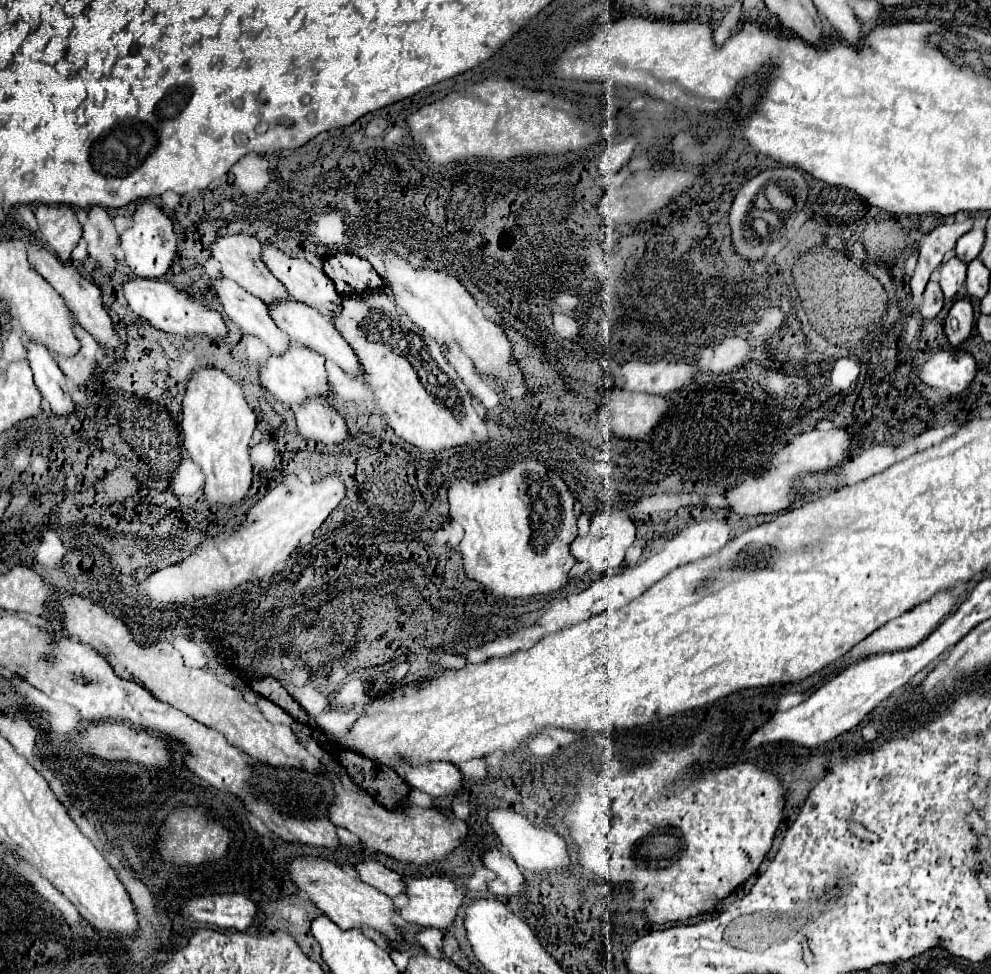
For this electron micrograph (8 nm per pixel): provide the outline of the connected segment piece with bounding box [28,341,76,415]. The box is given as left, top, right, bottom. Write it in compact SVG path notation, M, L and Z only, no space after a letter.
M30 341L28 343L28 363L34 373L34 383L40 389L44 401L48 401L48 407L58 415L74 413L76 407L66 389L64 373L52 359L50 351L44 345Z

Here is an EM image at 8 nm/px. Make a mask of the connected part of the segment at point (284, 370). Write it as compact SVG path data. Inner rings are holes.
M290 343L290 347L282 355L274 355L274 353L268 355L268 359L260 365L260 383L278 401L286 405L302 405L310 395L320 397L320 399L328 395L328 379L326 379L322 355L294 343Z

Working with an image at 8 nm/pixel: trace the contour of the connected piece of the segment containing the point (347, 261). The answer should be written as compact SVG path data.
M338 253L324 257L324 273L334 281L336 291L340 295L362 295L366 291L382 287L380 275L372 269L366 259L358 255Z

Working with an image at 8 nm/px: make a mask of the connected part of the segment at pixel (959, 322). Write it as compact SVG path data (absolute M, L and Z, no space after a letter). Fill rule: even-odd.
M968 297L956 299L944 321L944 331L948 335L950 345L958 347L962 341L966 341L972 327L974 327L974 309L970 299Z

